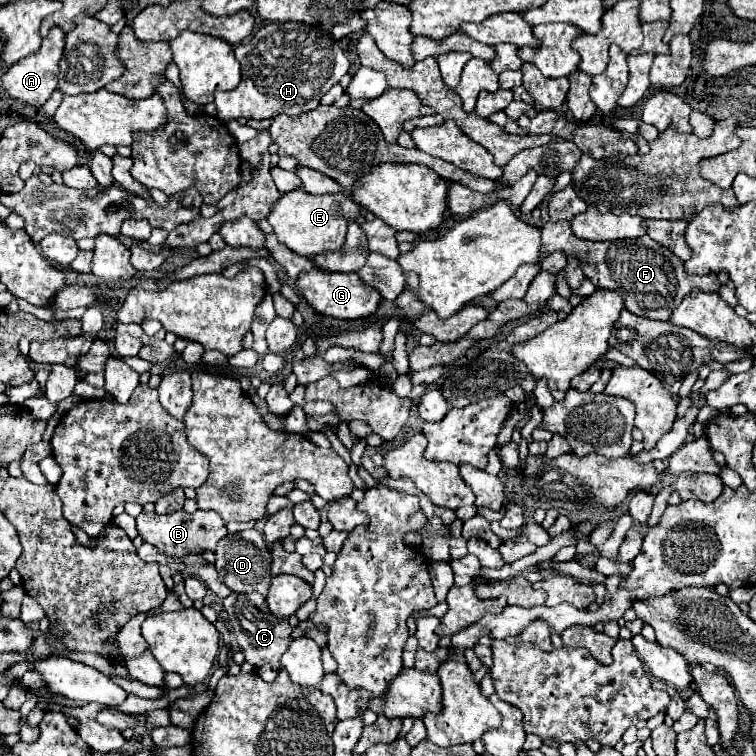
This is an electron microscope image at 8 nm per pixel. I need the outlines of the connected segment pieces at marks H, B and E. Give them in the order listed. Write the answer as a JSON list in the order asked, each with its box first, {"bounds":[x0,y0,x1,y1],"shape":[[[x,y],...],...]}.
[{"bounds":[215,23,349,121],"shape":[[[269,23],[243,45],[235,47],[235,57],[241,63],[241,83],[233,91],[217,91],[215,105],[217,117],[221,121],[229,119],[273,119],[279,113],[297,117],[301,113],[313,111],[321,97],[339,83],[339,79],[349,71],[349,59],[321,29],[303,23]]]},{"bounds":[135,511,227,557],"shape":[[[173,511],[165,515],[141,513],[139,517],[135,517],[135,521],[143,541],[151,543],[153,547],[157,547],[161,553],[169,557],[187,557],[187,555],[201,555],[205,551],[215,551],[217,541],[227,535],[223,519],[211,511],[195,511],[193,515],[185,511]]]},{"bounds":[267,189,361,257],"shape":[[[301,189],[285,193],[267,221],[273,225],[277,241],[289,247],[293,253],[303,257],[315,257],[325,251],[339,251],[343,249],[347,225],[357,221],[361,215],[361,207],[351,201],[351,197],[343,193],[335,195],[311,195]]]}]

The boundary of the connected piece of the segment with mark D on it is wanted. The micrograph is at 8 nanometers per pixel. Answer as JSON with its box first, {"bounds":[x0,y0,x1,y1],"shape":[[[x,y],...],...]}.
{"bounds":[215,529,271,595],"shape":[[[251,529],[251,541],[243,541],[239,537],[227,535],[223,541],[219,541],[215,551],[215,569],[223,583],[235,591],[235,593],[251,593],[257,591],[265,595],[269,591],[271,583],[271,553],[269,545],[263,539],[263,535],[255,529]]]}

